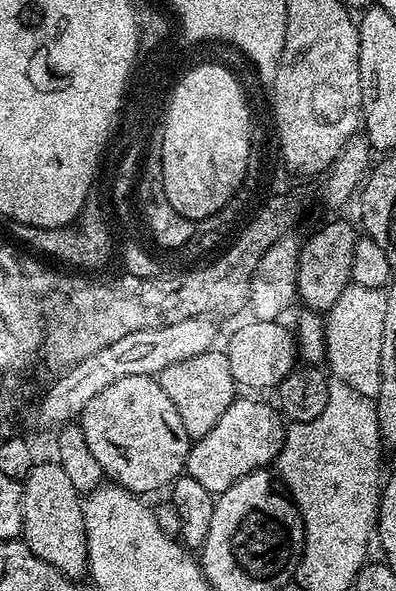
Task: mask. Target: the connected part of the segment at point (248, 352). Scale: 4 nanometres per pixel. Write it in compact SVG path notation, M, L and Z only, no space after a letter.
M248 319L245 325L240 325L228 337L228 346L226 352L228 354L228 363L230 365L230 375L234 375L237 386L246 388L248 391L256 391L252 389L272 389L275 390L282 379L286 379L286 375L290 375L292 370L298 365L298 346L293 330L288 329L279 320L275 321L258 321Z

